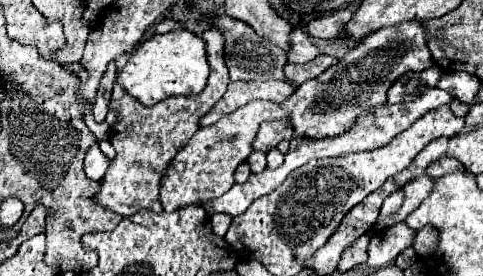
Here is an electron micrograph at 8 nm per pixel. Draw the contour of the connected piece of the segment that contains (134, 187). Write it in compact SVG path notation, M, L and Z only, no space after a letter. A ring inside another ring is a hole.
M209 26L207 30L203 30L203 40L207 42L207 56L211 64L211 74L203 92L195 96L167 98L147 108L139 104L139 100L135 100L131 94L123 92L119 84L113 86L109 106L117 110L119 122L111 128L111 144L117 150L117 156L111 160L109 170L99 182L99 192L93 198L95 204L105 206L121 216L131 216L141 208L163 212L163 206L159 202L159 190L167 166L199 130L199 120L223 98L229 84L229 70L223 58L223 32L219 32L219 28L215 26Z

